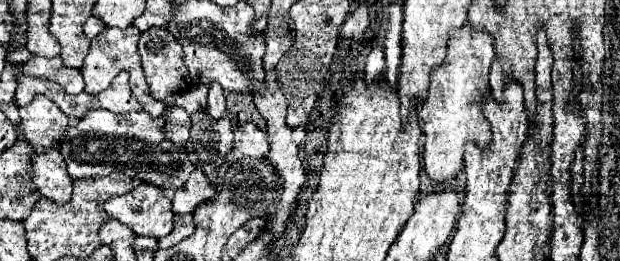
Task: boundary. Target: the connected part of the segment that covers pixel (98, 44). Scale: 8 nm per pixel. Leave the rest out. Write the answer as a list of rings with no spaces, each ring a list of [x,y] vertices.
[[[134,25],[128,29],[104,29],[98,37],[94,37],[90,53],[86,55],[84,65],[82,65],[82,75],[84,75],[84,83],[86,83],[84,91],[86,93],[98,93],[98,91],[106,89],[120,71],[128,71],[132,95],[138,99],[138,103],[144,107],[144,111],[148,111],[152,117],[160,117],[164,113],[166,105],[148,93],[148,83],[144,79],[144,71],[140,65],[138,39],[140,39],[140,31]]]

